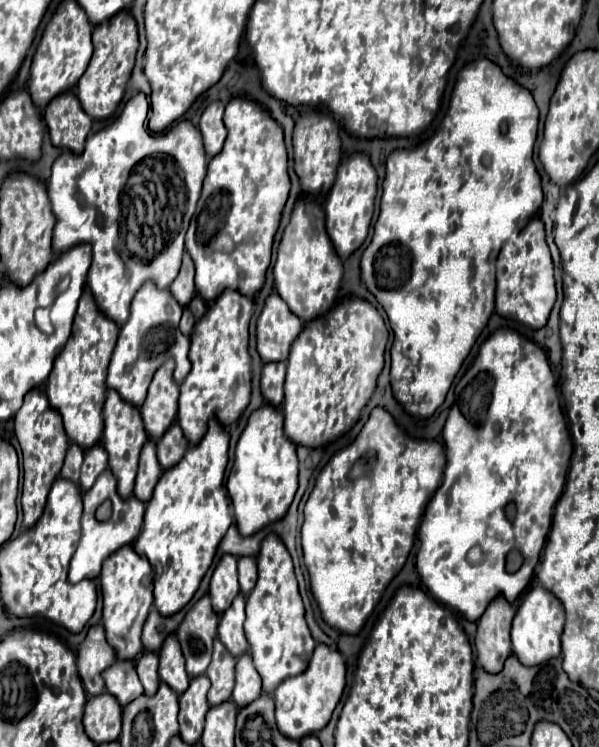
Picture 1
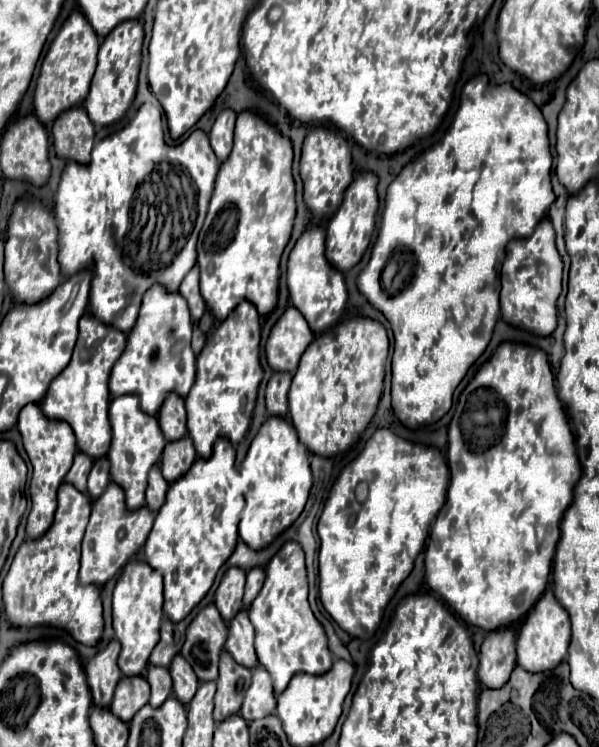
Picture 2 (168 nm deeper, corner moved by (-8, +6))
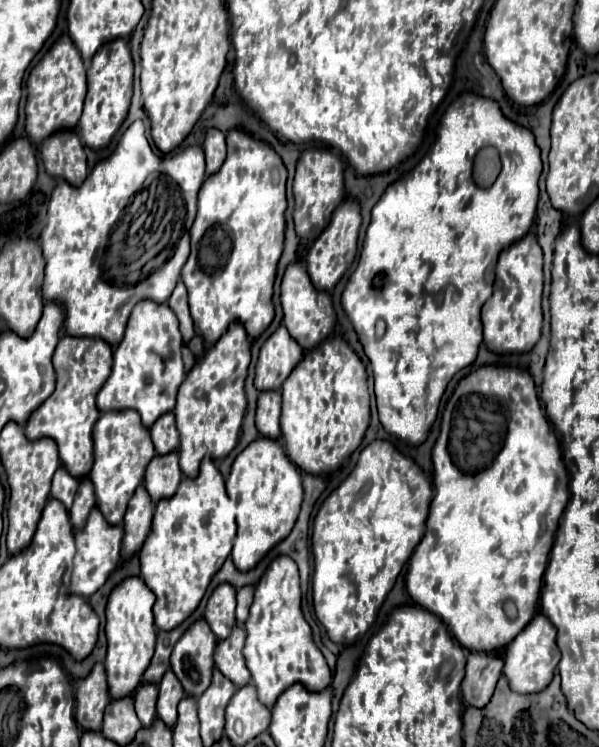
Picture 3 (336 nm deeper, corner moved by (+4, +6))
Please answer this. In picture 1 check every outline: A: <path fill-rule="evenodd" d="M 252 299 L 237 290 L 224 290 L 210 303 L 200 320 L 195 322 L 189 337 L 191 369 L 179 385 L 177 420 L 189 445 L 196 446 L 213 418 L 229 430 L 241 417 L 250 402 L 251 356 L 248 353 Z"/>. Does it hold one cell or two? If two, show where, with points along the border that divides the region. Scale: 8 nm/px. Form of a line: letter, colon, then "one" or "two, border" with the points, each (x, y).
A: one

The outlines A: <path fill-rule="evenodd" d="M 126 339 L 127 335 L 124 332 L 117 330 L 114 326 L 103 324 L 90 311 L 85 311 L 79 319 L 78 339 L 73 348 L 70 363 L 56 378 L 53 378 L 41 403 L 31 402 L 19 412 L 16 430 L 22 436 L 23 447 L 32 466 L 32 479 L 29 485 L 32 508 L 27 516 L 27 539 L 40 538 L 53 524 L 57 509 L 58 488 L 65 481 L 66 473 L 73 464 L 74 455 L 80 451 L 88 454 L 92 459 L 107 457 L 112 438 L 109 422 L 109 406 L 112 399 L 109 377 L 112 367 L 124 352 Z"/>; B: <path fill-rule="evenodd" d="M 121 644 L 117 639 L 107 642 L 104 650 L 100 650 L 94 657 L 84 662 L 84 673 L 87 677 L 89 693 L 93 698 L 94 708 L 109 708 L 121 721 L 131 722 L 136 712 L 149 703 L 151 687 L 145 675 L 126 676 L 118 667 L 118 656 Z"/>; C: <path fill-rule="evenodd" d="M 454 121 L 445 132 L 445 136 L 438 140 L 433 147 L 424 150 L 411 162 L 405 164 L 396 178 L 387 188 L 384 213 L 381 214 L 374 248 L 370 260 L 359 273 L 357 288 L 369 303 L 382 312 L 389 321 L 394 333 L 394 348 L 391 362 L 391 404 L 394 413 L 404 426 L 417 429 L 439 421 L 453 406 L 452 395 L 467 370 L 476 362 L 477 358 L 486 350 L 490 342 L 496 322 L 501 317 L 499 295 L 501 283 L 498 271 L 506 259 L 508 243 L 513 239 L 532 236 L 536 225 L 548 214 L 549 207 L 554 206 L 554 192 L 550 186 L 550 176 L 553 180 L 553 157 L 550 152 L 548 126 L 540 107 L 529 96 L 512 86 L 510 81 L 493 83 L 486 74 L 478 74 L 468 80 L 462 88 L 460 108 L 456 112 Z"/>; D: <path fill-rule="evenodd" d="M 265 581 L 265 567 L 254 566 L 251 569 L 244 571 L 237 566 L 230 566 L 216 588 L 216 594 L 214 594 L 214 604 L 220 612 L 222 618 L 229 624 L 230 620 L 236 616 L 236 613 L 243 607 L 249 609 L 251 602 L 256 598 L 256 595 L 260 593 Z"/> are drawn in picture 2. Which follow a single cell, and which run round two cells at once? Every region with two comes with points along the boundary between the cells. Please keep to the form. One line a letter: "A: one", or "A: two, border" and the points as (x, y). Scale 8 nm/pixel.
A: two, border (41, 403), (40, 407), (46, 415), (63, 419), (68, 424), (74, 434), (78, 450)
B: two, border (123, 675), (117, 681), (109, 707)
C: one
D: two, border (246, 571), (242, 597), (243, 606)

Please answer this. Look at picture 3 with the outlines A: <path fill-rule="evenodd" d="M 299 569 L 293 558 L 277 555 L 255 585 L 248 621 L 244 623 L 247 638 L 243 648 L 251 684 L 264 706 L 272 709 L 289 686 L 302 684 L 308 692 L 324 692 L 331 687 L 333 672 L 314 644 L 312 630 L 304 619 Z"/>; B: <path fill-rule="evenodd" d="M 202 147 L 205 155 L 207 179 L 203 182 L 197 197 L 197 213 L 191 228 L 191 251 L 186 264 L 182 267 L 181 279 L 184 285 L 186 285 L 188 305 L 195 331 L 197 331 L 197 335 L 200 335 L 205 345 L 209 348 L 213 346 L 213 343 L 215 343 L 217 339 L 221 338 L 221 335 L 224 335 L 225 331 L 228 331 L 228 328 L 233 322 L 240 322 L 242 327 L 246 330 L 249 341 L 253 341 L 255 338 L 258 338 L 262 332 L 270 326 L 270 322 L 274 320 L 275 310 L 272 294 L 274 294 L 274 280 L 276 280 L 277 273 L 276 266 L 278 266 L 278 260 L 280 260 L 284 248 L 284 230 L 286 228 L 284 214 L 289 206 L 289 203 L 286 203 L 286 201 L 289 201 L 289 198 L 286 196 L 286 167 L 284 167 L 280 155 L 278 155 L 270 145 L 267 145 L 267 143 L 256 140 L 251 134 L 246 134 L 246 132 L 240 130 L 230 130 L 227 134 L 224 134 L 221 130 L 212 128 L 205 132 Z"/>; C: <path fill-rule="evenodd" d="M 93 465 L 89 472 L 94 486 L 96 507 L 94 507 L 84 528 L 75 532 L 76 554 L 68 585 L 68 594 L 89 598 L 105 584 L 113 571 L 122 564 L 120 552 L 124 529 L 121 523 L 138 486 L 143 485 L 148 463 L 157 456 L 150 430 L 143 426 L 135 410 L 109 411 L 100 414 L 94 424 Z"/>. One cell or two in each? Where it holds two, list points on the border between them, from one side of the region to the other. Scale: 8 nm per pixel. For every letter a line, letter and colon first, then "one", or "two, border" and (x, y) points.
A: one
B: two, border (227, 134), (225, 138), (226, 157), (219, 169), (207, 177)
C: two, border (96, 506), (109, 523), (120, 525)

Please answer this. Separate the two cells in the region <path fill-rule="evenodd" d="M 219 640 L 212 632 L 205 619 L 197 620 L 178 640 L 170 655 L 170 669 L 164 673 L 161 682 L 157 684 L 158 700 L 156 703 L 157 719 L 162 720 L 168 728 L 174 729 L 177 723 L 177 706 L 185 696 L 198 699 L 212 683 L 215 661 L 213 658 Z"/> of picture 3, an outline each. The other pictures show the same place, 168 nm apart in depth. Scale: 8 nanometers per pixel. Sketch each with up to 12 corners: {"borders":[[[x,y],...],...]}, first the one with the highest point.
{"borders":[[[205,619],[173,647],[170,669],[185,696],[210,687],[218,642]],[[168,669],[157,684],[157,719],[168,728],[177,723],[177,706],[185,697]]]}

